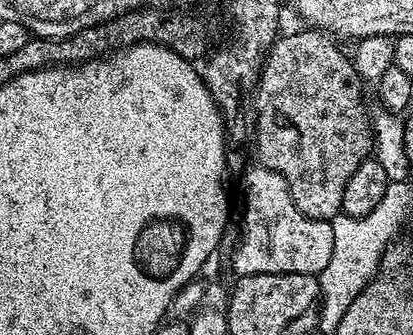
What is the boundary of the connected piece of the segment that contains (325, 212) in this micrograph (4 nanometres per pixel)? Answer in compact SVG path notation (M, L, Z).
M300 28L294 34L282 33L278 37L277 41L273 43L273 46L265 56L265 65L261 67L261 79L257 81L257 93L255 95L255 142L257 138L257 158L256 161L260 165L266 166L271 172L279 172L279 176L283 176L283 180L287 180L287 188L291 192L291 200L295 200L295 208L299 208L299 212L303 212L303 216L308 218L323 218L326 220L332 220L341 213L341 201L343 200L343 188L347 188L347 180L351 180L351 176L355 176L355 168L359 168L359 164L363 164L363 160L370 157L371 154L371 122L367 117L367 110L365 114L365 106L361 103L361 89L363 89L363 83L360 78L357 77L357 69L353 66L353 59L348 53L344 54L339 47L338 43L334 41L330 35L316 29L316 28Z

